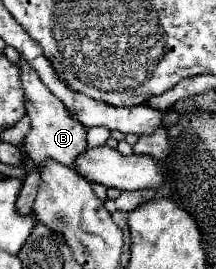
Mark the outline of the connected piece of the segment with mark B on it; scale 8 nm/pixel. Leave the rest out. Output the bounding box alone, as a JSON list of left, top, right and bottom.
[21,61,87,167]

